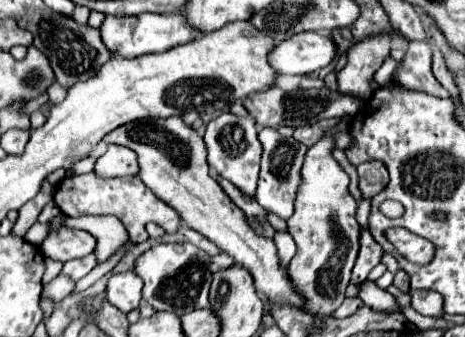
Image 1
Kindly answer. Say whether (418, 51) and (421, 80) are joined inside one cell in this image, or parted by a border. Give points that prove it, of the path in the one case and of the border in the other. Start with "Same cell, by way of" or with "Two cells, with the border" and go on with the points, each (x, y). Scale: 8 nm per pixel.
Same cell, by way of (419, 66)

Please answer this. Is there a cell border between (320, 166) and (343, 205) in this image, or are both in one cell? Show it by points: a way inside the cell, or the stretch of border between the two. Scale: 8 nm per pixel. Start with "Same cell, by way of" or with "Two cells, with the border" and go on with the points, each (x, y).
Same cell, by way of (327, 186)

